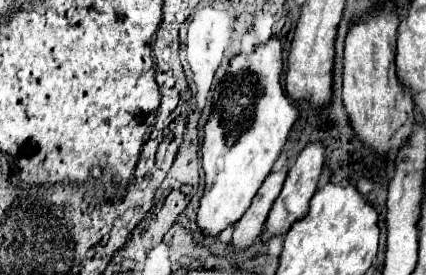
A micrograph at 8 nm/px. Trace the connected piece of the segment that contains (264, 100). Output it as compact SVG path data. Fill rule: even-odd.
M270 38L246 60L240 54L234 56L228 68L228 78L224 78L220 88L216 88L214 112L204 126L202 168L206 174L206 188L200 198L196 222L204 236L218 236L222 230L234 224L234 234L230 240L234 252L248 248L260 236L266 224L266 216L286 180L286 168L268 176L282 146L286 144L292 124L298 118L294 102L282 88L280 72L280 38ZM240 78L246 82L240 82Z

